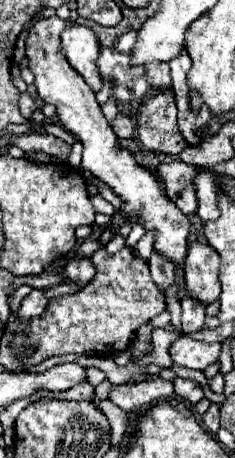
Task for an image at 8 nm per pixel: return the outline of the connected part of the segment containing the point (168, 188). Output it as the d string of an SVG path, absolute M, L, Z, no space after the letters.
M172 160L172 162L160 162L152 172L162 180L166 196L188 216L194 214L198 208L198 198L196 198L196 188L194 188L194 174L200 168L194 164L186 164L182 160Z

